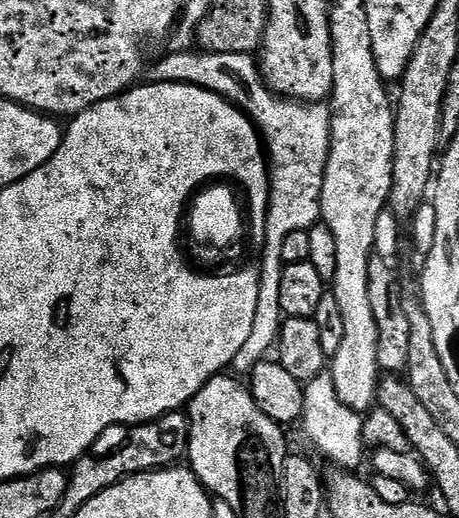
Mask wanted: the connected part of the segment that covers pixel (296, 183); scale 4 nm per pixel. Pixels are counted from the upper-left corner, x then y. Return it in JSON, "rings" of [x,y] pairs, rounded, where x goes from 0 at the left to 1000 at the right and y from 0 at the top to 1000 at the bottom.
{"rings":[[[442,95],[418,98],[383,98],[377,106],[357,106],[340,124],[325,127],[318,153],[325,160],[403,160],[449,172],[468,183],[481,183],[514,207],[521,207],[551,237],[571,263],[580,286],[580,305],[588,324],[588,371],[584,375],[584,421],[573,429],[575,438],[575,502],[562,508],[566,525],[566,556],[562,558],[562,597],[553,597],[553,627],[545,635],[545,651],[536,666],[519,674],[519,689],[510,689],[505,708],[512,722],[523,728],[538,726],[564,699],[582,695],[584,676],[603,668],[610,651],[610,627],[623,610],[608,581],[614,560],[614,527],[621,508],[614,504],[614,465],[632,458],[632,450],[678,446],[691,431],[699,429],[697,390],[702,388],[702,357],[715,317],[715,297],[723,278],[723,210],[706,195],[662,197],[649,191],[630,191],[603,183],[566,135],[566,124],[549,106],[527,102],[458,102]]]}

